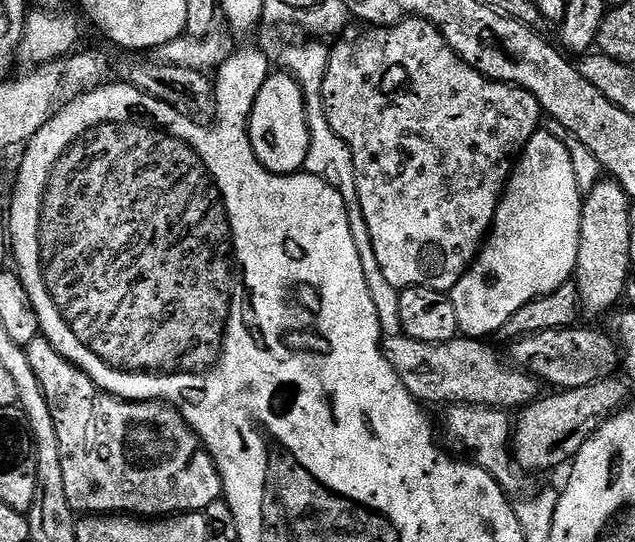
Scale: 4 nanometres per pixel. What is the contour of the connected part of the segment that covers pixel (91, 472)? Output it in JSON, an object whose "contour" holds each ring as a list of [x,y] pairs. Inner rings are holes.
{"contour":[[[44,335],[24,346],[24,351],[55,421],[65,494],[74,514],[91,515],[95,509],[101,509],[105,515],[193,515],[222,496],[221,474],[213,458],[205,451],[197,453],[198,438],[176,412],[164,413],[161,410],[164,408],[157,403],[137,403],[133,409],[125,409],[128,401],[99,390],[87,374],[66,361]],[[129,421],[141,427],[147,427],[152,421],[162,425],[166,429],[164,440],[169,445],[169,453],[173,453],[173,465],[161,465],[161,469],[129,469],[129,465],[125,465],[125,453],[121,453],[121,441],[125,441],[125,425],[129,425]]]}

